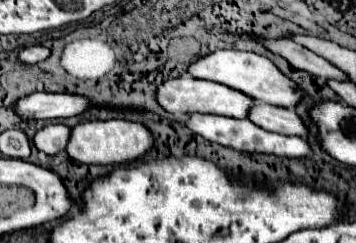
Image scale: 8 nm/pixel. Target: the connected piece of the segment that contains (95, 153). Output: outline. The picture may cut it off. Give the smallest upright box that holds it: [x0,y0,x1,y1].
[65,120,153,164]

